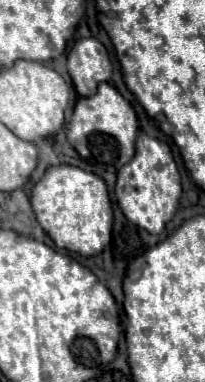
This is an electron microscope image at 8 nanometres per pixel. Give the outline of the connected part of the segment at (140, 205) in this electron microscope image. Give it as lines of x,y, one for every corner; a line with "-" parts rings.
139,133
137,145
135,145
135,157
117,173
117,185
115,185
115,197
123,211
123,215
137,227
157,235
165,229
167,221
175,215
175,209
179,205
181,197
181,181
177,165
171,157
171,151
167,143
153,139
145,133

